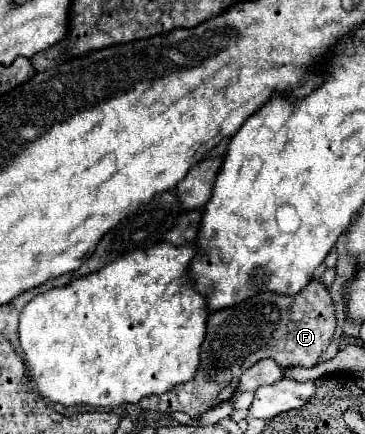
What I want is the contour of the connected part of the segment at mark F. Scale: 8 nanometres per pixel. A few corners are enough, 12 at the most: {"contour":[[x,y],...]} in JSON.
{"contour":[[327,287],[259,293],[207,317],[195,377],[145,411],[199,417],[245,369],[313,367],[335,333]]}

